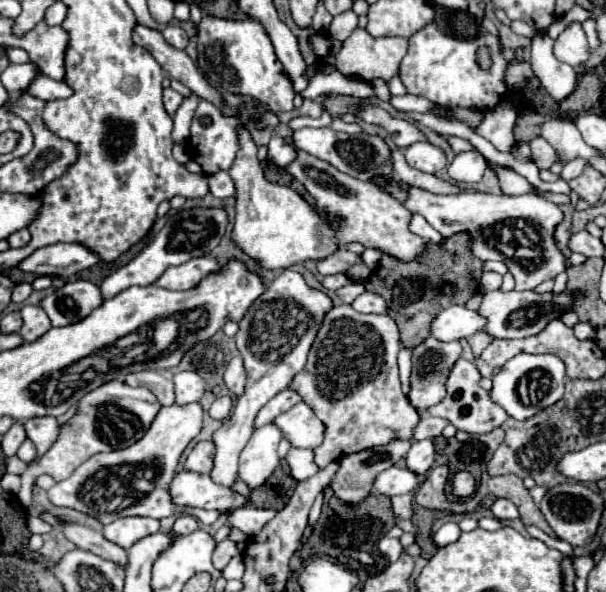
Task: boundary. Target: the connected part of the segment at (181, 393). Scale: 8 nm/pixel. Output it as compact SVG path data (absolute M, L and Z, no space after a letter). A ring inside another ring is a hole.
M184 371L174 375L174 391L176 391L176 405L196 403L202 399L206 391L206 383L198 373Z

